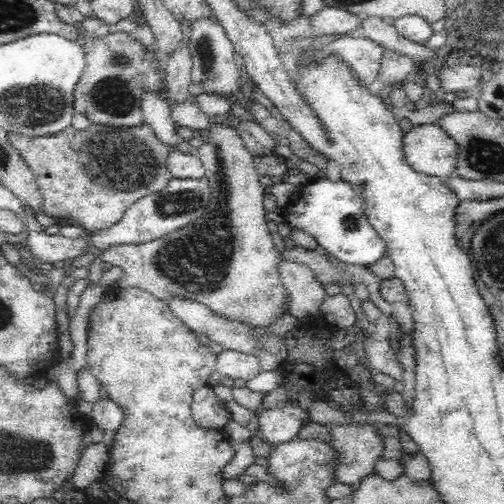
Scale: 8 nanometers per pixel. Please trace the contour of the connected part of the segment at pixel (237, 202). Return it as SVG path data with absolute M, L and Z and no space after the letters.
M212 126L204 144L195 154L205 166L205 177L211 190L210 204L202 218L150 242L111 246L100 254L102 262L110 262L124 271L122 279L117 282L122 289L139 288L162 300L168 297L190 299L227 319L254 327L269 326L289 314L289 292L277 269L282 259L274 249L262 206L267 189L258 181L259 174L252 164L252 154L243 139L239 138L237 130L228 126Z

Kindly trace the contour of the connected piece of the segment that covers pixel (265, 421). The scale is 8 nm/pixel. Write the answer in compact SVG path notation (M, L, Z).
M290 403L259 411L254 415L259 422L258 432L254 434L258 440L265 441L268 446L272 442L288 442L299 434L299 430L308 420L308 414L300 411Z

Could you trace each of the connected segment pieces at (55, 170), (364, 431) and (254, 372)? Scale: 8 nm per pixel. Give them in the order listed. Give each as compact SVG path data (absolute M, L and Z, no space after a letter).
M91 124L83 131L68 126L46 137L26 137L12 132L8 138L36 179L42 195L42 212L57 221L78 221L83 231L91 233L111 228L139 198L166 188L171 179L166 160L178 146L162 143L151 127L142 128L142 125L112 127Z
M328 423L331 443L339 454L339 465L335 468L335 480L342 484L359 484L362 478L374 474L375 460L383 457L385 451L385 437L379 433L379 423Z
M223 350L217 356L216 373L220 377L234 380L250 380L262 372L260 359L253 354L244 354L235 350Z

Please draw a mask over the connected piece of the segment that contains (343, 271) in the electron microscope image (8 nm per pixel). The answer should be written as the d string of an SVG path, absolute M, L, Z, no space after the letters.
M297 245L289 246L282 254L285 261L304 265L312 271L316 283L322 287L327 285L342 285L342 281L348 281L352 288L354 285L362 284L368 289L368 298L384 314L390 315L392 307L387 300L382 298L380 287L381 278L378 278L369 266L359 264L346 264L334 258L327 252L318 253L312 249L306 249Z

